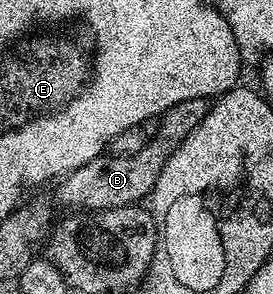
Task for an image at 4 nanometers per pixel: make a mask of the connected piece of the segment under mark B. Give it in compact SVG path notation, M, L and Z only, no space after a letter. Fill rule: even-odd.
M192 97L192 101L180 101L180 105L172 105L157 120L158 131L162 135L155 137L151 143L143 145L139 151L131 155L110 155L103 153L88 165L70 172L57 184L58 199L62 203L71 203L71 208L83 211L107 211L117 207L132 207L143 202L142 198L153 196L154 186L172 153L180 149L184 137L200 125L200 121L210 111L211 100Z

